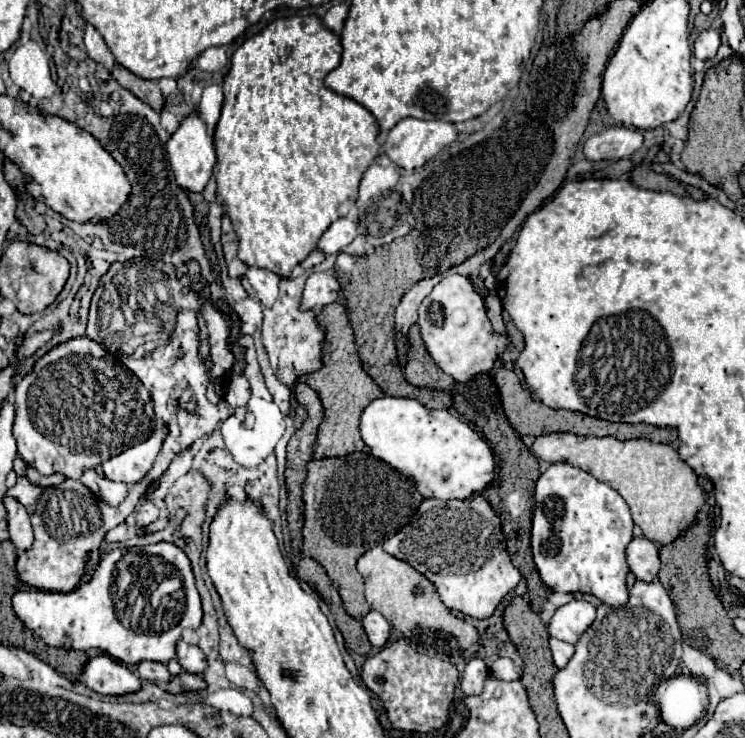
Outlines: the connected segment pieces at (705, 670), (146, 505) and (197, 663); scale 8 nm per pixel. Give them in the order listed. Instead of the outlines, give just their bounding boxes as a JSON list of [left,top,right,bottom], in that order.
[[683,646,717,680],[137,502,159,526],[177,640,207,674]]

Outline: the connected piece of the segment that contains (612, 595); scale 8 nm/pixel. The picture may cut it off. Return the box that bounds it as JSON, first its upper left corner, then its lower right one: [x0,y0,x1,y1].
[531,462,633,606]

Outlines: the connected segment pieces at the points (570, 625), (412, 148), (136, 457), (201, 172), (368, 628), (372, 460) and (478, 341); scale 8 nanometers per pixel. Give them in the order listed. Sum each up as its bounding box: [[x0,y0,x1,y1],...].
[[549,600,595,644],[385,118,457,172],[101,426,167,484],[167,114,217,192],[363,610,391,648],[303,450,423,620],[419,274,509,382]]

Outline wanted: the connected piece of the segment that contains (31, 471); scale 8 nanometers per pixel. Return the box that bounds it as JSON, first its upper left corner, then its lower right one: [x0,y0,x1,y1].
[25,468,65,486]

